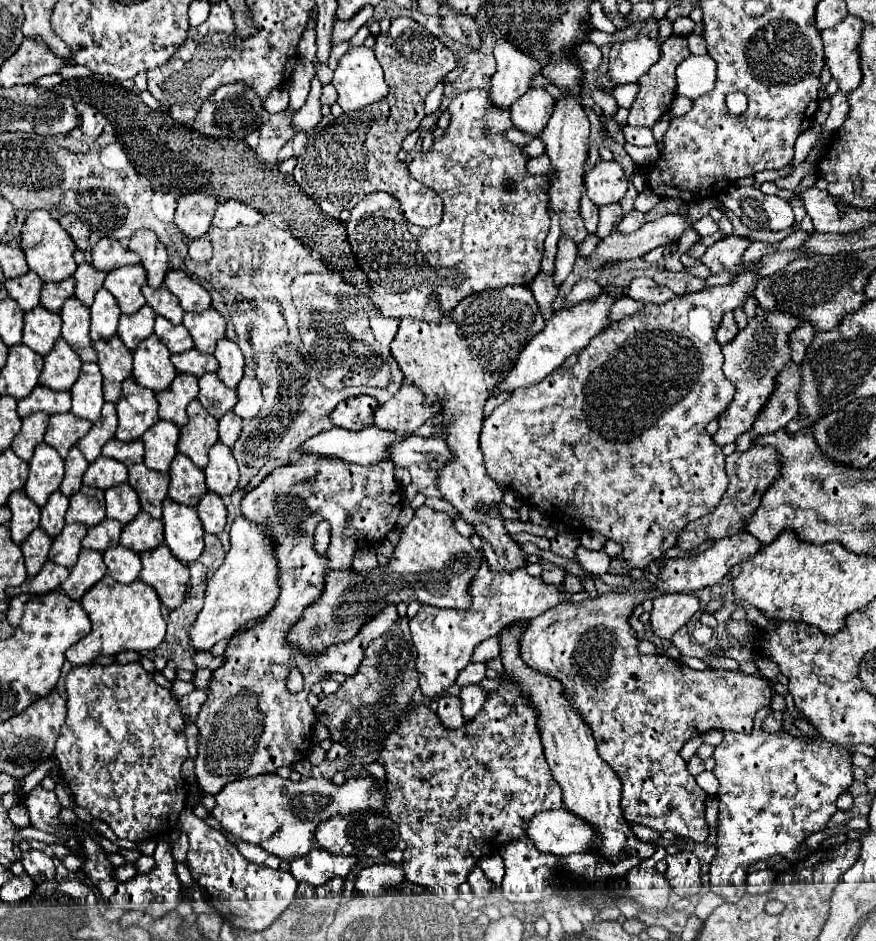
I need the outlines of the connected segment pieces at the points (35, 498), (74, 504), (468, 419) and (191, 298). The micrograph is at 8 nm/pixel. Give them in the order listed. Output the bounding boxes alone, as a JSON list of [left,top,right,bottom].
[[25,443,63,507],[65,487,105,527],[391,285,545,571],[165,269,211,311]]

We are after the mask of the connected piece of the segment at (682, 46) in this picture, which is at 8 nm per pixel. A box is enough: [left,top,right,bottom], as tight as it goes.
[629,35,689,127]

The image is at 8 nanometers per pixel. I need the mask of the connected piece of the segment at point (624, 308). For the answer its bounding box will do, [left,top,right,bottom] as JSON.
[609,297,643,323]

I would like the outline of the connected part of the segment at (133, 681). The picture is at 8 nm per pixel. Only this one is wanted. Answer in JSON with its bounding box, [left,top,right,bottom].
[55,663,189,843]

